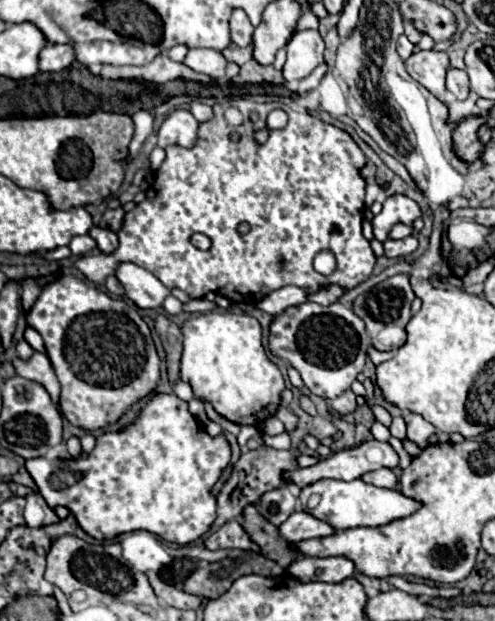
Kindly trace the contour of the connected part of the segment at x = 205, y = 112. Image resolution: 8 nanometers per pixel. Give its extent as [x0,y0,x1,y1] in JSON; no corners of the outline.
[190,100,212,122]

